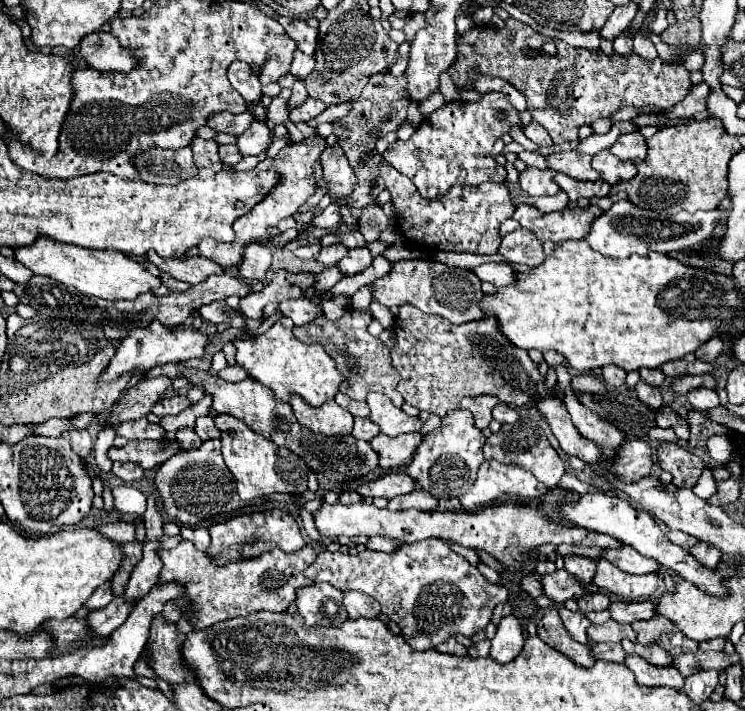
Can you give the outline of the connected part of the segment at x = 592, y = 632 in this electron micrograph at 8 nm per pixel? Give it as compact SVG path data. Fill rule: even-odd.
M610 619L604 625L592 625L588 629L588 637L594 643L620 643L626 639L626 625Z

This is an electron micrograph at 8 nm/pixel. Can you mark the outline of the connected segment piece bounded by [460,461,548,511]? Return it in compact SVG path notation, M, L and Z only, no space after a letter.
M484 461L478 469L478 479L470 493L460 497L464 511L476 511L484 505L502 503L504 499L536 499L548 489L530 471L518 465L502 465Z

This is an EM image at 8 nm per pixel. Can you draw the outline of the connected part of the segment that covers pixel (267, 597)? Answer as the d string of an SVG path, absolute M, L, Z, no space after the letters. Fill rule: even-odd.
M180 541L176 549L160 551L164 561L160 581L182 581L186 585L190 603L198 611L198 615L192 615L192 623L198 629L230 617L248 615L252 611L286 611L286 607L296 599L296 589L312 585L312 581L302 573L316 557L312 545L302 547L298 553L286 553L274 547L258 557L238 557L238 549L240 547L232 547L230 553L226 553L228 563L224 565L216 565L210 555L196 551L190 541Z

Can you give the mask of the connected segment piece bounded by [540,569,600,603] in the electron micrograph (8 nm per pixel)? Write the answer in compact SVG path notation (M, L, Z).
M558 569L552 575L544 575L544 577L540 577L540 581L544 587L544 595L548 595L556 603L564 603L568 599L580 599L584 595L600 591L594 583L578 585L578 581L574 581L574 577L570 577L570 573L566 573L566 569Z

